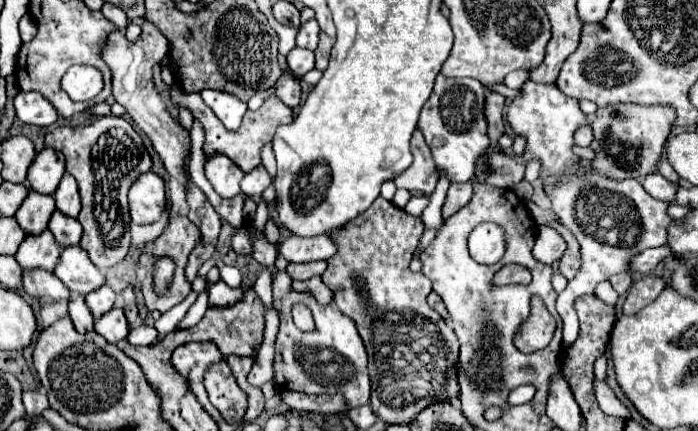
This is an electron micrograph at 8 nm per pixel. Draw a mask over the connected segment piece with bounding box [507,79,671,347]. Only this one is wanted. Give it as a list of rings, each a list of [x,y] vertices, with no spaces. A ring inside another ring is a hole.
[[[527,79],[521,85],[521,95],[515,97],[511,101],[511,105],[507,107],[507,121],[509,127],[513,129],[515,135],[525,137],[527,145],[523,151],[523,163],[529,163],[531,159],[537,159],[541,163],[541,185],[545,195],[551,201],[551,211],[559,217],[559,223],[565,225],[577,239],[579,247],[581,247],[581,269],[577,273],[577,277],[573,281],[569,281],[569,285],[559,293],[557,297],[557,313],[563,319],[563,343],[569,347],[574,343],[579,333],[579,320],[573,303],[577,297],[593,293],[595,287],[601,281],[607,281],[609,275],[615,273],[627,273],[629,271],[629,257],[641,253],[643,249],[649,247],[661,247],[667,243],[667,227],[671,223],[671,219],[667,217],[667,203],[665,201],[657,201],[653,199],[637,179],[611,179],[605,177],[601,173],[597,173],[597,169],[589,167],[589,165],[581,165],[579,157],[573,153],[575,147],[575,131],[589,125],[587,115],[581,111],[579,101],[571,99],[567,95],[563,95],[557,85],[551,83],[535,83],[531,79]]]

